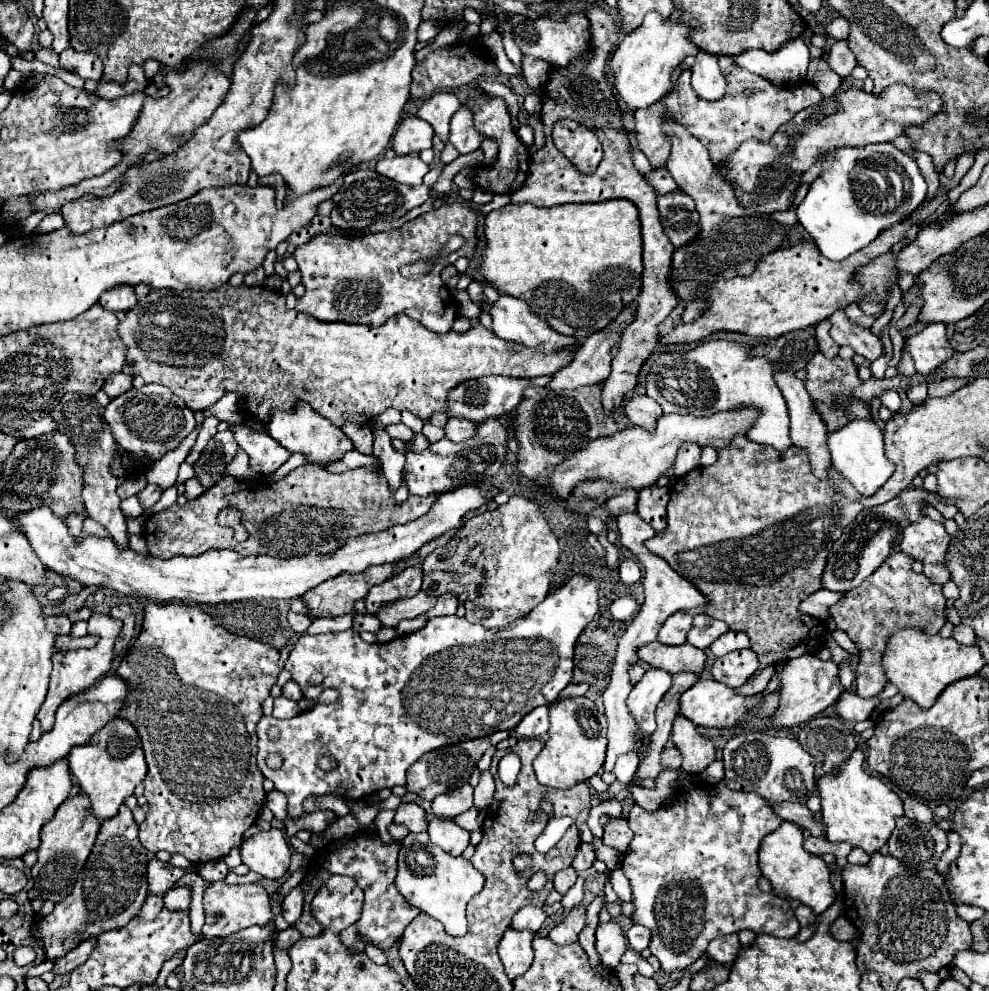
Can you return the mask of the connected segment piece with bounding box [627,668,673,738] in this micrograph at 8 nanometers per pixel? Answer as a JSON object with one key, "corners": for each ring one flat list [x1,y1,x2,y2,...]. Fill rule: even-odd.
{"corners":[[651,668,643,674,643,678,633,686,627,696,627,708,631,716,637,720,643,738,649,738,655,732,655,708,665,692,671,688,673,676,665,670]]}

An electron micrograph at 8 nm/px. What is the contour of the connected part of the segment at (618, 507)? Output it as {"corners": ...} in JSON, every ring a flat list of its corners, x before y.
{"corners":[[623,490,619,496,609,498,603,504,603,508,613,516,619,516,623,512,635,512,637,510,637,492,635,490]]}

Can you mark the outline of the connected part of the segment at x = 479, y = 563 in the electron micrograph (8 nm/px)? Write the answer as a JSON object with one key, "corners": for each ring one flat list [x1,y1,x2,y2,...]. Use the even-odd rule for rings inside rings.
{"corners":[[513,496,505,506,473,516,459,530,457,542,449,540,449,544,435,548,433,554,425,558,423,592,429,592,429,596,441,596,447,592,455,592,459,596,463,594,467,598,463,606,467,610,465,618,469,622,483,624,485,628,505,628,517,618,527,616,541,600,545,600,557,574,555,568,557,558,559,558,557,538,547,526,547,520,539,512,539,508,523,496]]}

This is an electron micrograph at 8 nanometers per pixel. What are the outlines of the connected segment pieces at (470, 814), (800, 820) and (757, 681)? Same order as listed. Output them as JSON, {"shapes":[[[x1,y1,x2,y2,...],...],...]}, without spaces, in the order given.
{"shapes":[[[471,808,471,810,467,810,467,812,463,812,463,814,459,814,459,816,455,816,453,820,461,826,461,828,465,828,465,830,469,830,469,832,473,832,473,830,479,830,481,826,479,826,479,822,477,822,477,810,475,808]],[[781,802,781,804,773,804,773,808,783,820,789,820,801,828,807,828,811,836,817,836,817,838,825,836,825,824,821,824,821,820,815,820,815,816,807,806,797,802]],[[768,666,761,671,761,674,758,674,757,676,747,680,743,686,737,688,736,692,744,696,752,696,762,693,766,689,774,672,775,667]]]}

